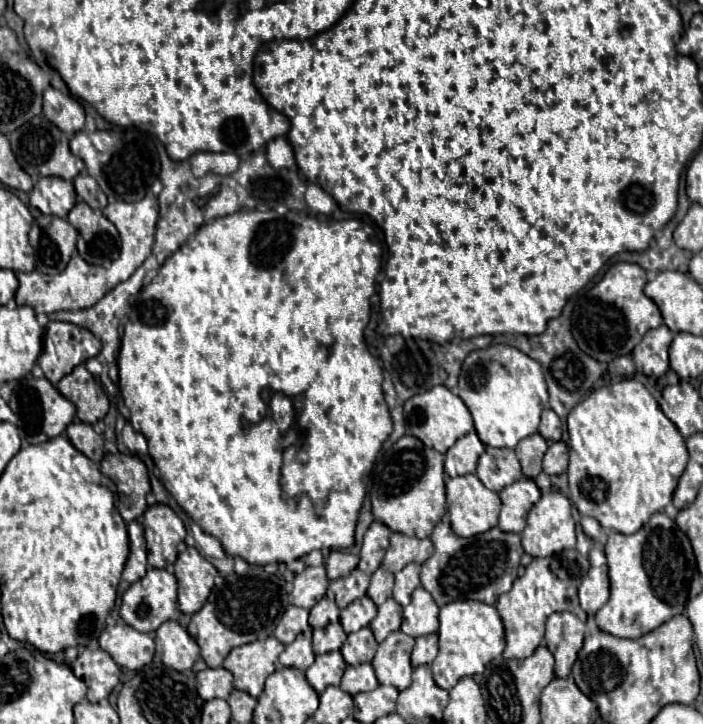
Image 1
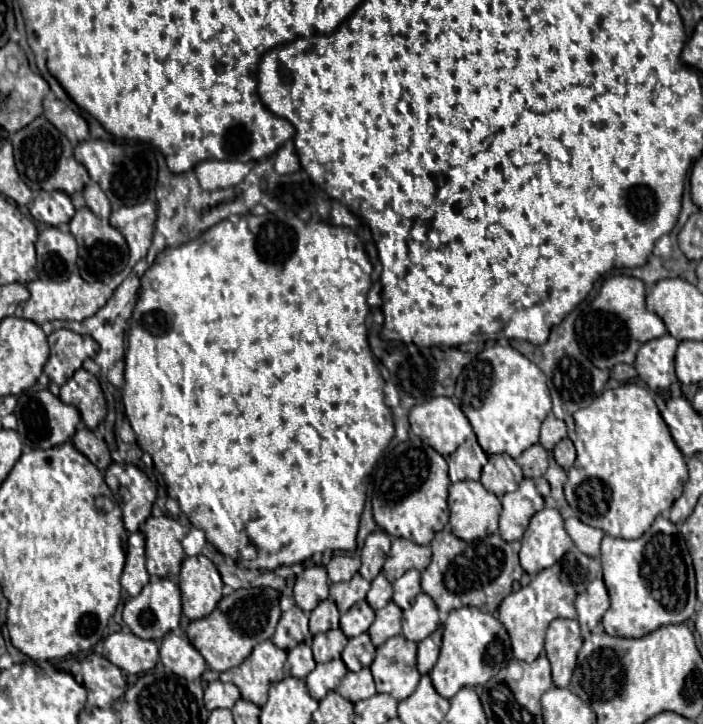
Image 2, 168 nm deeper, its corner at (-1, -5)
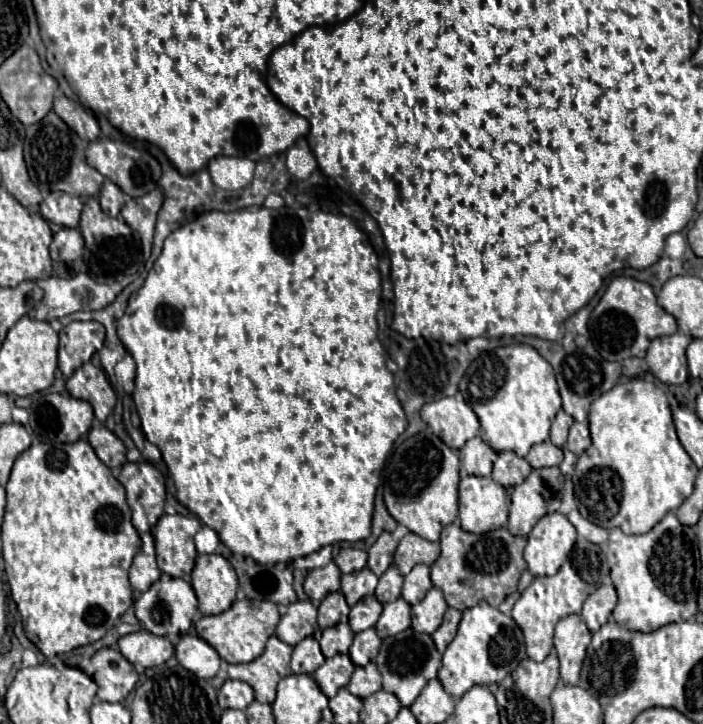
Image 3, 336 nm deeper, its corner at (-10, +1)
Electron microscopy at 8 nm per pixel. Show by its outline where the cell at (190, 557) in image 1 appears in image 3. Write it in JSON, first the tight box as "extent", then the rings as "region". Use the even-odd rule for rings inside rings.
{"extent":[191,555,237,615],"region":[[[199,555],[191,575],[191,585],[203,615],[219,615],[231,607],[237,593],[235,569],[223,555]]]}

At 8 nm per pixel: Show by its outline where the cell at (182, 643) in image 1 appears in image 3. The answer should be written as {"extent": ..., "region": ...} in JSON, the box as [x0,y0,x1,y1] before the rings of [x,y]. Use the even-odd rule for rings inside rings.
{"extent":[175,635,221,679],"region":[[[185,635],[175,647],[175,657],[179,663],[203,679],[213,679],[221,667],[219,653],[201,637]]]}

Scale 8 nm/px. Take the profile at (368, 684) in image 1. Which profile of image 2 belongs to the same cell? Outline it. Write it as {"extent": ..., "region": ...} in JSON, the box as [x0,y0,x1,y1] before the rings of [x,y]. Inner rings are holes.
{"extent":[338,667,376,703],"region":[[[362,667],[362,671],[358,671],[358,673],[346,673],[346,677],[342,679],[342,683],[338,687],[338,693],[352,703],[372,697],[376,693],[376,687],[374,687],[370,669]]]}

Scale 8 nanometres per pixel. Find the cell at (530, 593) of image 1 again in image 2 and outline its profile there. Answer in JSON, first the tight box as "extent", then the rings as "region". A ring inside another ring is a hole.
{"extent":[498,567,576,663],"region":[[[558,567],[542,569],[526,587],[512,591],[498,607],[498,619],[506,627],[512,641],[512,655],[526,663],[538,659],[538,655],[544,649],[544,635],[548,625],[556,617],[568,617],[568,619],[576,617],[574,599],[576,599],[576,589],[572,587],[572,583],[560,577]]]}

